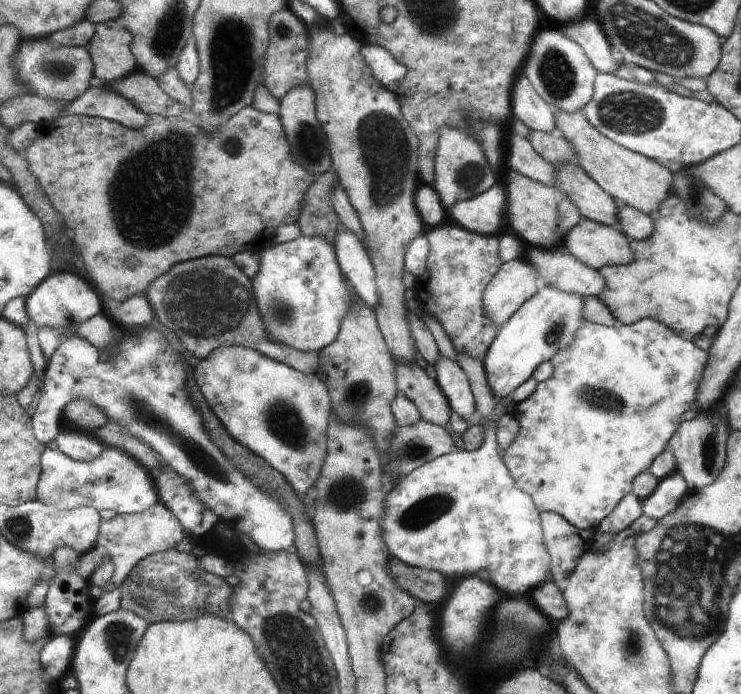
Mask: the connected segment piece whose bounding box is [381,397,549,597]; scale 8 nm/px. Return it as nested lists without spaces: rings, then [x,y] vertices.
[[[511,397],[498,400],[493,415],[480,419],[478,425],[483,430],[483,441],[475,451],[464,450],[435,458],[391,487],[385,498],[381,533],[391,556],[406,564],[438,571],[452,582],[460,576],[476,574],[490,581],[501,596],[521,594],[529,597],[532,590],[544,583],[549,551],[545,547],[544,533],[540,532],[541,520],[538,520],[540,514],[536,505],[526,491],[515,484],[504,457],[500,455],[496,423],[502,415],[512,414],[514,406],[509,410],[511,402],[515,404]]]

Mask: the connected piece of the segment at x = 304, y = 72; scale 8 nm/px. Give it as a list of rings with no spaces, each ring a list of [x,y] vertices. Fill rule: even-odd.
[[[284,6],[272,16],[272,41],[265,56],[264,86],[278,99],[286,96],[294,87],[300,87],[309,80],[309,35],[305,21],[289,6]]]

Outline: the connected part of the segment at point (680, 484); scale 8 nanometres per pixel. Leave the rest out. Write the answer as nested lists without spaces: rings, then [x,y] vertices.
[[[675,470],[666,478],[659,480],[656,490],[642,501],[643,514],[652,518],[662,518],[674,510],[687,489],[684,477]]]

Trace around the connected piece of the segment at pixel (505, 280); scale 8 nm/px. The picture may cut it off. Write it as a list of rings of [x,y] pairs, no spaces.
[[[522,256],[510,262],[501,263],[500,270],[484,290],[485,314],[495,324],[496,330],[502,328],[528,300],[537,294],[540,285],[537,272]]]

